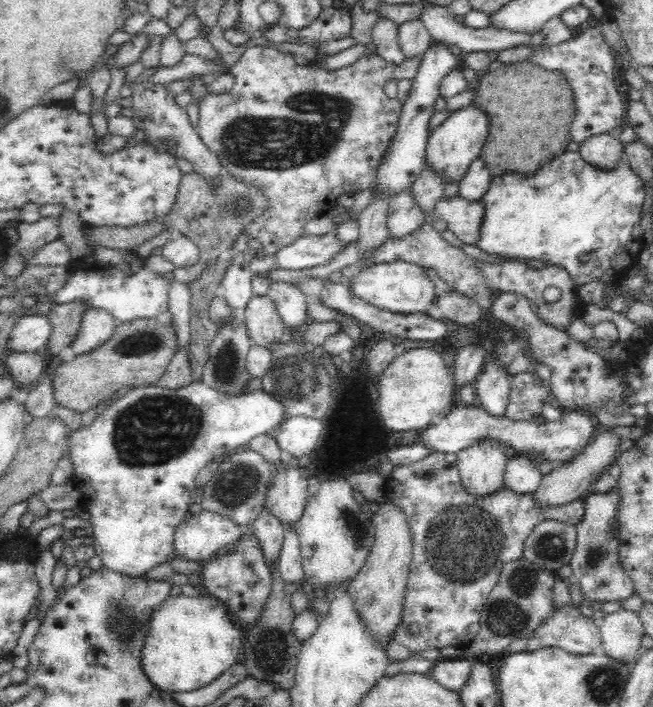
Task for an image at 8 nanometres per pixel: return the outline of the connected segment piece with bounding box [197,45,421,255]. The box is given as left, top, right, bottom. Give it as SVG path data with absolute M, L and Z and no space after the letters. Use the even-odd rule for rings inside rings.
M252 45L242 52L237 62L230 68L230 73L235 76L235 85L225 93L212 94L209 98L204 98L202 104L199 104L199 123L198 132L202 143L210 152L214 153L220 164L225 168L229 176L237 179L237 182L243 184L251 184L257 188L261 195L267 200L264 216L258 216L252 219L245 227L241 228L241 234L248 236L250 239L256 238L261 244L263 252L267 255L272 255L275 250L278 250L285 244L294 242L297 238L303 235L304 226L319 214L324 214L336 207L336 198L340 194L348 193L355 195L356 193L366 188L372 188L376 179L376 172L380 164L381 156L389 148L390 136L396 131L399 116L402 112L403 105L396 98L388 98L385 93L385 84L389 80L410 79L414 78L416 69L420 64L421 54L418 58L405 60L400 64L390 64L385 59L378 55L374 55L367 51L360 60L356 60L350 66L336 70L325 70L316 66L298 66L294 62L294 55L290 52L281 52L278 48L272 45Z

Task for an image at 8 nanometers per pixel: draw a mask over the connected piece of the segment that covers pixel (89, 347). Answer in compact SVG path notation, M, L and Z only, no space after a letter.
M89 306L82 316L80 330L69 347L75 355L91 352L114 335L117 325L110 312Z

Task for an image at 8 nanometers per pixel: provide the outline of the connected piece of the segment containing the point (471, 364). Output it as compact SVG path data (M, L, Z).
M470 342L470 344L458 348L455 364L451 369L456 388L463 383L477 380L477 376L485 364L484 357L486 355L486 348L480 342Z

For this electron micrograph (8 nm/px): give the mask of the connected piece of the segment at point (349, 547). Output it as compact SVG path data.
M344 476L320 483L306 501L297 520L305 578L314 589L342 579L352 580L364 564L373 545L374 523L368 520L352 495L354 490Z

